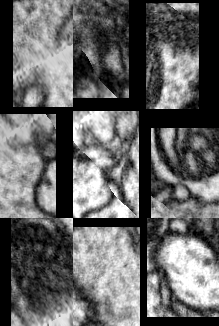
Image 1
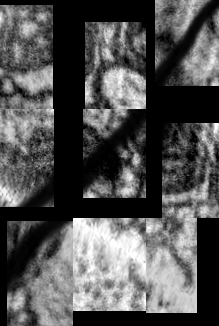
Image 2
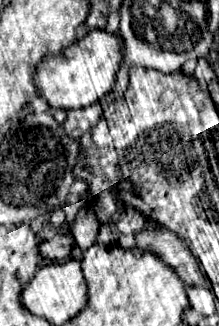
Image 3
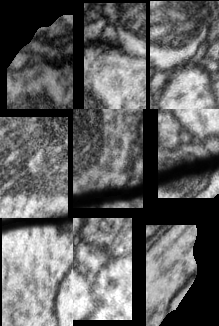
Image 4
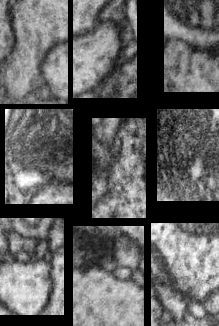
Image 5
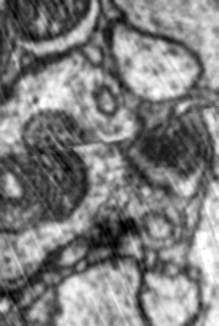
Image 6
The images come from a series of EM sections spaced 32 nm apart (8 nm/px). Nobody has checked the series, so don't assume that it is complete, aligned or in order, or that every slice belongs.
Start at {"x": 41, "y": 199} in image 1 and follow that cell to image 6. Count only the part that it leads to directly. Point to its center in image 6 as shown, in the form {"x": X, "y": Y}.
{"x": 167, "y": 304}

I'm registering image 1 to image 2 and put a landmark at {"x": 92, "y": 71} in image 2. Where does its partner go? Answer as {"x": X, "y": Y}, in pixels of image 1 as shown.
{"x": 157, "y": 239}

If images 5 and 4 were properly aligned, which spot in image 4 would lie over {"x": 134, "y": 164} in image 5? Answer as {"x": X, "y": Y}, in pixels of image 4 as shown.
{"x": 113, "y": 161}

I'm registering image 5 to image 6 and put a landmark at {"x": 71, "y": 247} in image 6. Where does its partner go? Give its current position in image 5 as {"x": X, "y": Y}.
{"x": 135, "y": 252}

